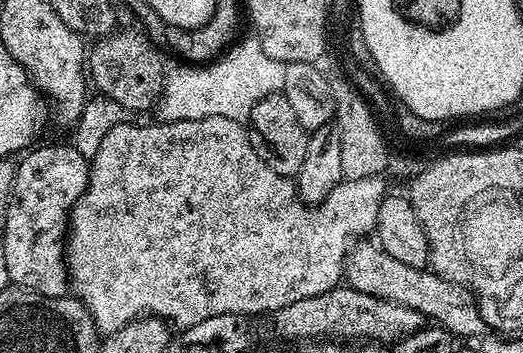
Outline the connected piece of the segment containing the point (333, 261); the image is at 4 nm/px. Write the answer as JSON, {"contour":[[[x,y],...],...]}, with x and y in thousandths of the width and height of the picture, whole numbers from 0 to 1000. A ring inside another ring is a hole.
{"contour":[[[379,334],[377,340],[315,340],[298,351],[252,351],[239,346],[218,357],[195,408],[187,414],[168,467],[168,524],[149,561],[130,612],[126,660],[126,745],[130,802],[143,847],[161,858],[161,875],[176,892],[184,938],[191,946],[233,935],[250,907],[277,895],[300,898],[338,932],[379,924],[394,901],[417,901],[417,890],[442,884],[484,901],[495,884],[518,890],[554,856],[577,856],[577,844],[600,844],[652,802],[658,776],[658,734],[673,694],[702,671],[717,649],[723,584],[730,584],[738,535],[727,499],[652,510],[612,578],[585,578],[566,547],[564,518],[553,501],[532,493],[493,448],[482,411],[476,365],[447,334]]]}

